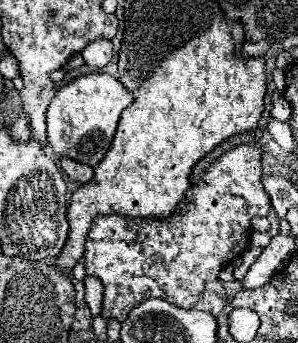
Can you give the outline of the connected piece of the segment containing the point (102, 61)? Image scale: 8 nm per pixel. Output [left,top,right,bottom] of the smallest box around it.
[81,38,113,68]

